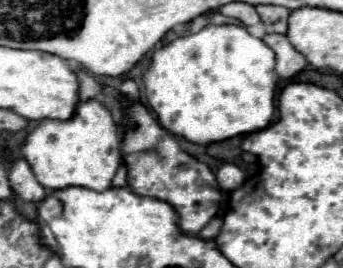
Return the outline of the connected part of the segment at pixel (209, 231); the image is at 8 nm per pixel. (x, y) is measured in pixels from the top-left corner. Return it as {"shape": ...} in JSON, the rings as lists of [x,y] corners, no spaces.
{"shape":[[[215,216],[215,218],[213,218],[213,220],[199,232],[199,236],[203,236],[203,238],[215,238],[215,236],[219,234],[221,226],[223,226],[223,218]]]}

